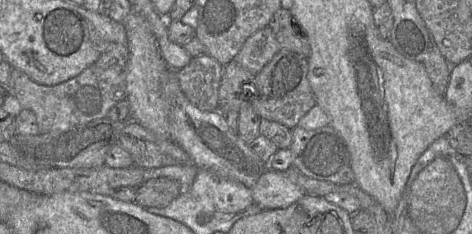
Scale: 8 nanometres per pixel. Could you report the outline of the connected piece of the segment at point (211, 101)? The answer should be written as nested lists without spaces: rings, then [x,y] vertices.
[[[205,54],[192,57],[189,64],[176,70],[180,88],[186,98],[201,111],[218,110],[218,94],[223,67]]]

